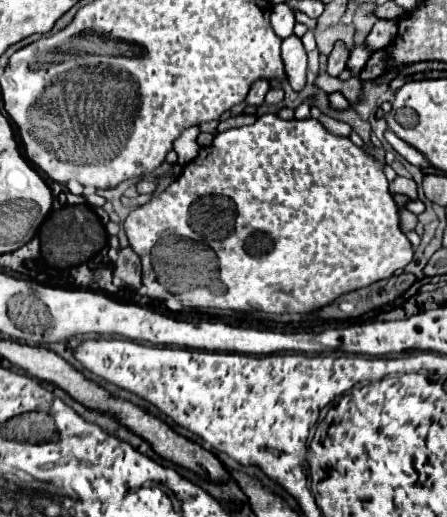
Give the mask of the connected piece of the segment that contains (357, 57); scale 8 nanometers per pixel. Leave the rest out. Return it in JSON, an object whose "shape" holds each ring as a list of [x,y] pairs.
{"shape":[[[368,44],[356,46],[356,48],[352,50],[352,56],[350,56],[350,60],[348,60],[348,68],[350,68],[354,74],[358,74],[358,72],[362,70],[362,66],[368,62],[370,54],[372,54],[372,52],[370,52]]]}

